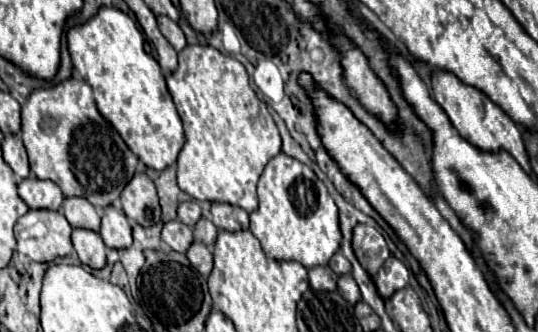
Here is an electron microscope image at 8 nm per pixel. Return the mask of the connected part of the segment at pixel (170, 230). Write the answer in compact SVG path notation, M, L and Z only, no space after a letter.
M169 221L165 227L163 227L163 241L177 253L185 253L189 249L189 245L193 243L193 229L187 227L185 223L181 221Z

